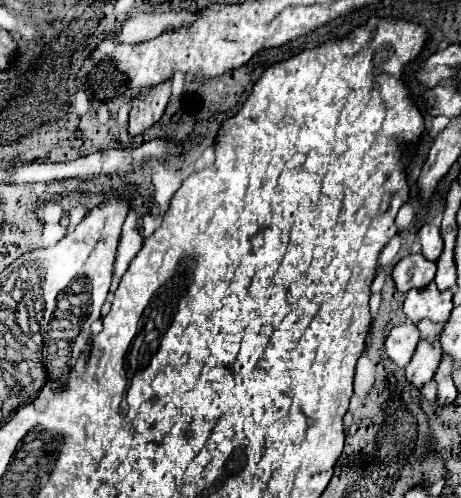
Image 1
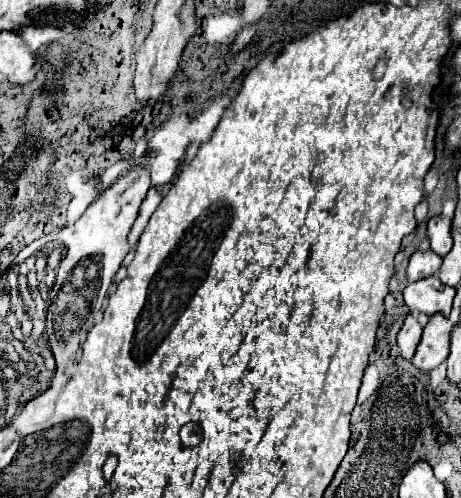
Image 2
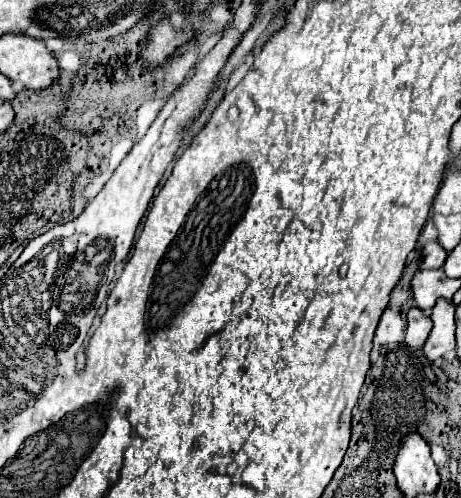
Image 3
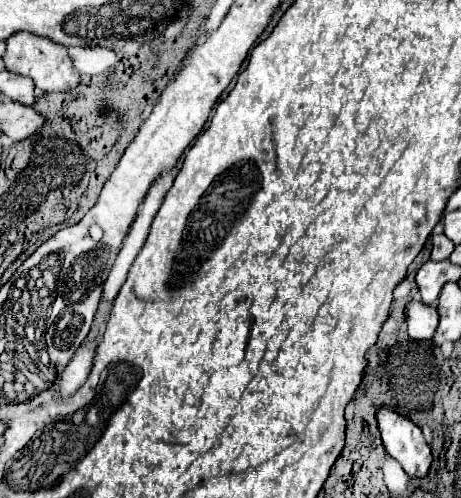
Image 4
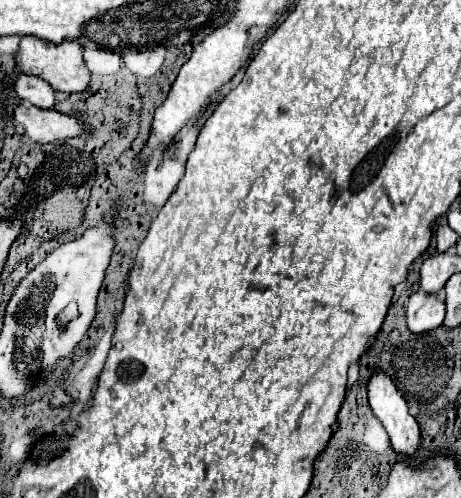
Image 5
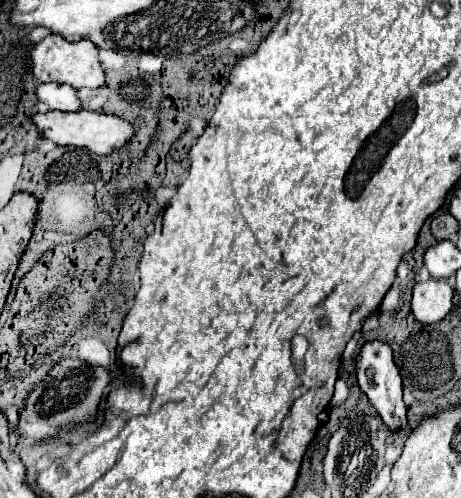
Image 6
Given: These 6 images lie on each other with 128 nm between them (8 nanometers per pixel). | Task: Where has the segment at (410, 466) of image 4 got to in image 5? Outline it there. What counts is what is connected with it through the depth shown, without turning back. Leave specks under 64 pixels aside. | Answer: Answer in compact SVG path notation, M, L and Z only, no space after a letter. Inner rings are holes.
M376 372L370 378L368 402L376 418L382 422L394 452L406 458L414 458L422 446L420 426L410 416L406 400L400 396L400 392L386 374Z

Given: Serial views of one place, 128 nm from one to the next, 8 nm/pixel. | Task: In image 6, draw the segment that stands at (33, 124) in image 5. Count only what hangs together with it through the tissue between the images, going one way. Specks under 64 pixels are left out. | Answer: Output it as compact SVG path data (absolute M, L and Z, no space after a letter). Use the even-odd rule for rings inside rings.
M80 110L80 112L44 112L44 114L34 112L30 116L30 120L44 138L48 138L48 140L52 140L60 146L78 146L78 148L84 146L84 148L88 148L96 154L110 154L110 152L122 148L134 136L134 128L126 120L120 120L120 118L110 116L110 114L88 112L88 110Z

